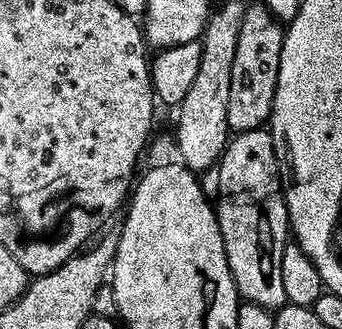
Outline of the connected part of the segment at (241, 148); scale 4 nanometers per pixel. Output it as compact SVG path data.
M265 127L233 133L216 164L220 180L215 208L227 251L227 267L231 267L238 298L270 311L287 303L282 262L284 247L291 237L277 146L272 132Z

